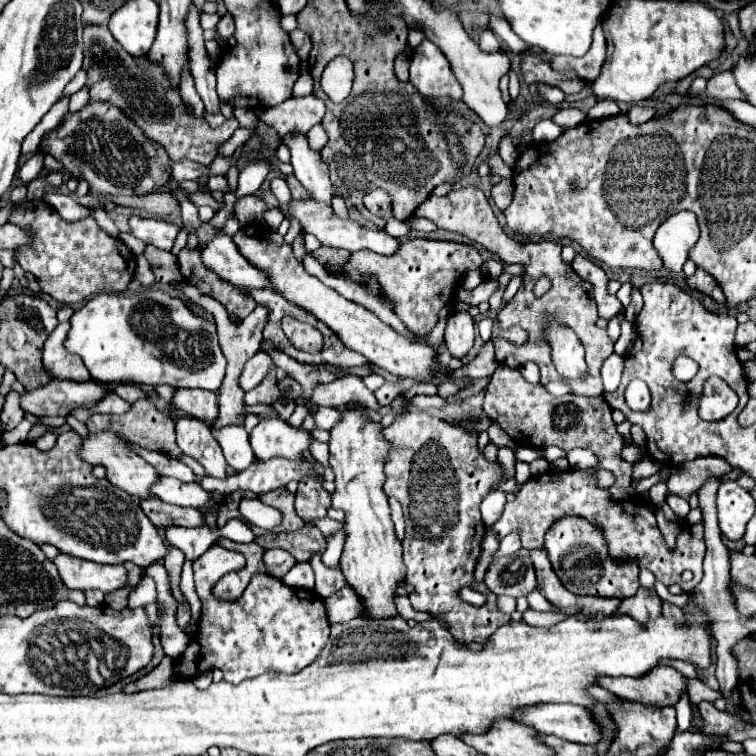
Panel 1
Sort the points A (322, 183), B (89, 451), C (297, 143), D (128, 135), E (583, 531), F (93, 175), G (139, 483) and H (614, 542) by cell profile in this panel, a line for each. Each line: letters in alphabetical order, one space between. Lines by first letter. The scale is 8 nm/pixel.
A C
B G
D F
E
H

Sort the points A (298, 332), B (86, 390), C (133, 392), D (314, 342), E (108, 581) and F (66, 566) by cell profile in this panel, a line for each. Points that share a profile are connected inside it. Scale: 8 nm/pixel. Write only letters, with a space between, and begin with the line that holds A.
A D
B
C
E F

